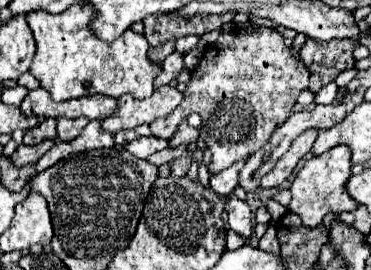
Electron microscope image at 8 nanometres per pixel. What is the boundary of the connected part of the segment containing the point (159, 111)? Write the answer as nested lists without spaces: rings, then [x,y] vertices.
[[[163,85],[147,99],[133,99],[131,95],[123,95],[119,97],[119,109],[115,109],[115,117],[107,117],[103,121],[103,129],[117,133],[121,129],[153,123],[159,117],[167,117],[181,103],[181,99],[183,95],[169,85]]]

